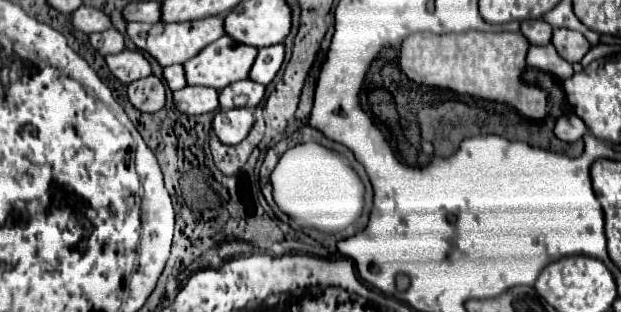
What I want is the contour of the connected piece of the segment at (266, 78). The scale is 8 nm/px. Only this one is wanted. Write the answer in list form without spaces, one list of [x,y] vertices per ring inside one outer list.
[[[277,44],[277,46],[267,46],[263,50],[259,50],[257,58],[255,58],[255,64],[251,68],[251,74],[249,78],[253,82],[259,82],[263,86],[267,86],[275,74],[279,72],[281,64],[283,64],[283,58],[285,58],[285,48],[283,44]]]

